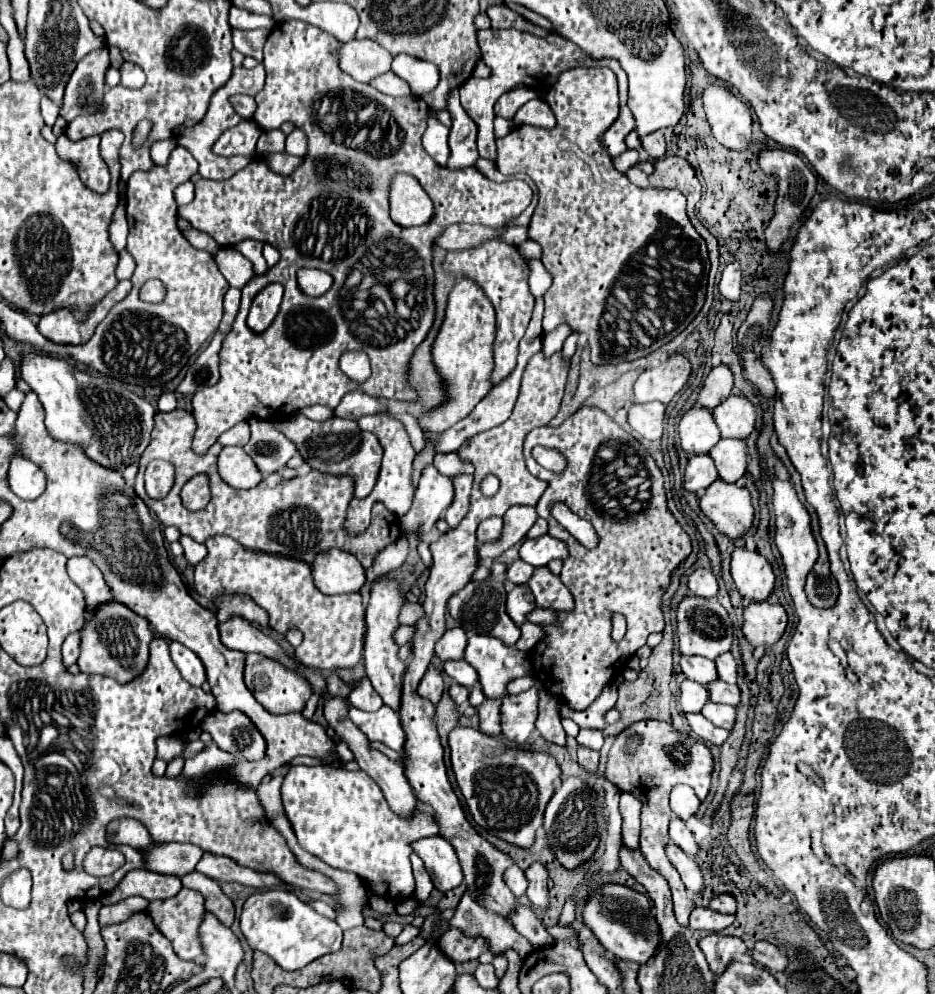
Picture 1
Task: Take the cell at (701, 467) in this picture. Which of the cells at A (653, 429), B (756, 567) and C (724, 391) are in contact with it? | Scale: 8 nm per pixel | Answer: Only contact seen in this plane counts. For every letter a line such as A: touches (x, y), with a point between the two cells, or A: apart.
A: apart
B: apart
C: apart

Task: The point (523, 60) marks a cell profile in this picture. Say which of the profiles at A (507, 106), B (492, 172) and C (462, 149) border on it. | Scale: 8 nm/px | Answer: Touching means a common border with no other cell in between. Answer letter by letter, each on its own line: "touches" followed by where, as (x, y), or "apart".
A: touches (512, 89)
B: touches (486, 159)
C: touches (471, 119)

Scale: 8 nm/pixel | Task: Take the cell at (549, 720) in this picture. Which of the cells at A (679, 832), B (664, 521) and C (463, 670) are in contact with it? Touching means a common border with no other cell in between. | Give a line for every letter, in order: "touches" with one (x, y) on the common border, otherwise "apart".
A: apart
B: touches (552, 694)
C: apart

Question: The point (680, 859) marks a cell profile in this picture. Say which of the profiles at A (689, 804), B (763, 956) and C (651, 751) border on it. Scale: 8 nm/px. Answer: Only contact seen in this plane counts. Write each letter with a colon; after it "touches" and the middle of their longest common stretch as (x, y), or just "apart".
A: apart
B: apart
C: touches (671, 860)

